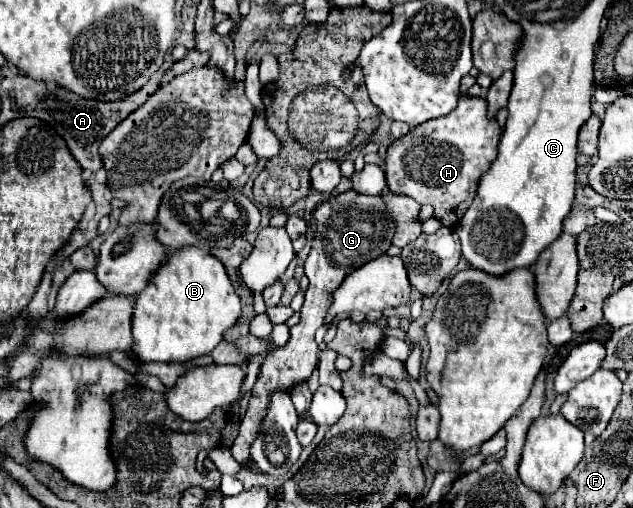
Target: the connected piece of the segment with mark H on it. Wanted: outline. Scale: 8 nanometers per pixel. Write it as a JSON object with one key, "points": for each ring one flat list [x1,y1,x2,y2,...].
{"points":[[464,94,454,112,412,128,388,146,384,166,388,188,414,198,418,204,432,204,434,216,442,218,446,228,454,228,472,204,480,176,496,160,500,134,498,122,486,114,486,100]]}

